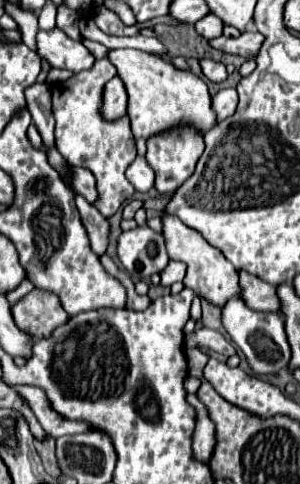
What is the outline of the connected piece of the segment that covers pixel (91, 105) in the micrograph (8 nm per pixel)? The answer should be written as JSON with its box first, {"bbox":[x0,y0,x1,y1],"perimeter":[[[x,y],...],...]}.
{"bbox":[52,59,136,217],"perimeter":[[[100,59],[90,71],[80,71],[66,81],[58,81],[52,85],[52,111],[56,119],[56,149],[70,165],[86,167],[94,173],[98,185],[98,199],[94,207],[102,211],[102,215],[110,217],[118,211],[122,203],[126,203],[134,187],[126,179],[124,171],[136,159],[136,143],[130,131],[130,117],[106,121],[102,115],[102,91],[110,77],[116,75],[116,67],[108,59]]]}

